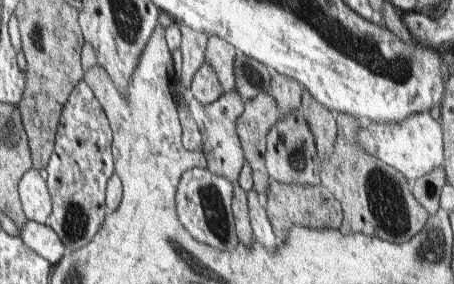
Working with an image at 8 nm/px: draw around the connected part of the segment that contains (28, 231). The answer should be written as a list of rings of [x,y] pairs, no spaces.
[[[27,221],[20,228],[18,234],[29,249],[51,264],[57,264],[67,254],[63,247],[63,241],[48,224]]]

